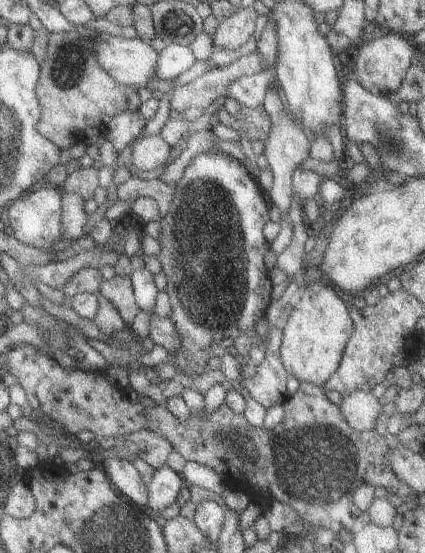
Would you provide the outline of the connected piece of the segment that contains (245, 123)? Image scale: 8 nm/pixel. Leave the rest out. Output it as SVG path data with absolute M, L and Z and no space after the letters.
M240 105L235 116L226 113L222 106L221 109L215 112L215 117L222 125L238 132L240 137L243 136L243 138L251 141L261 140L263 143L271 128L270 118L261 105L257 108Z

